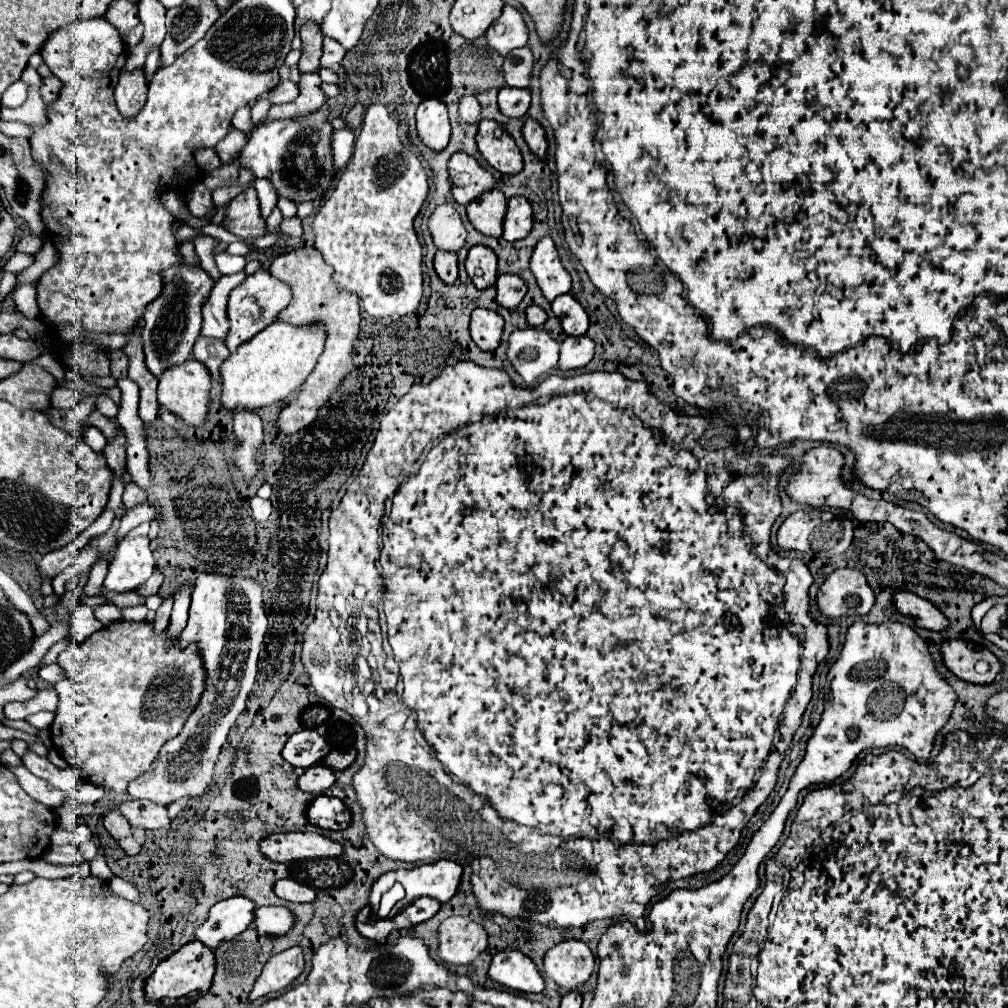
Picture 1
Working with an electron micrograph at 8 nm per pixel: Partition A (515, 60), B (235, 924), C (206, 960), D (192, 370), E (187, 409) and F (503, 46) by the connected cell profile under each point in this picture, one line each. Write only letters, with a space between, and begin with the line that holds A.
A
B
C
D E
F

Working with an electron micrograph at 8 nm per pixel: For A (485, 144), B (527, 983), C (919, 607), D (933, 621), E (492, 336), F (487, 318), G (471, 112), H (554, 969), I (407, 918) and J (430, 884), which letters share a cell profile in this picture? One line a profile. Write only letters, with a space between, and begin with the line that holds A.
A
B
C D
E F
G
H
I
J

